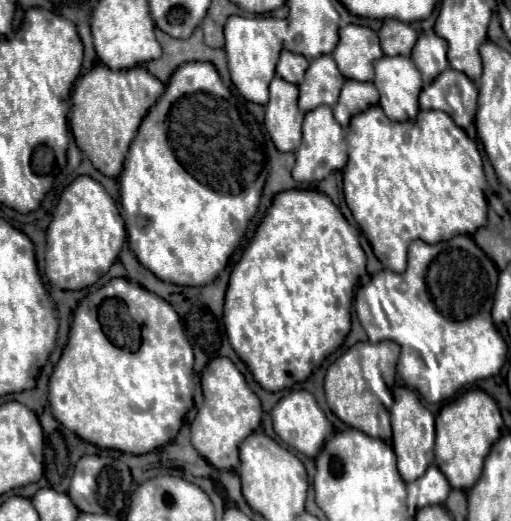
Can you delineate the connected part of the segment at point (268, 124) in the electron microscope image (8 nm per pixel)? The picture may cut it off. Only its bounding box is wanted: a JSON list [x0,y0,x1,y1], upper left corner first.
[265,76,303,152]

